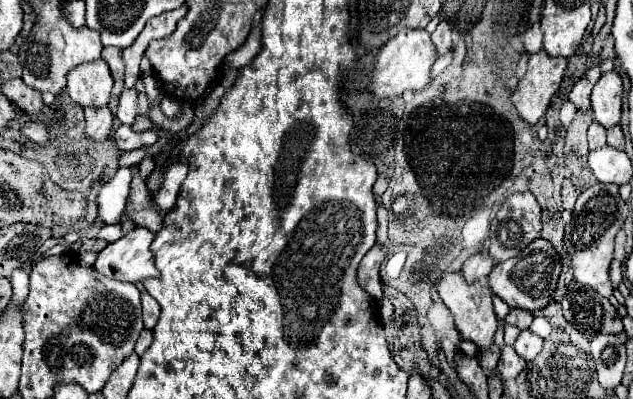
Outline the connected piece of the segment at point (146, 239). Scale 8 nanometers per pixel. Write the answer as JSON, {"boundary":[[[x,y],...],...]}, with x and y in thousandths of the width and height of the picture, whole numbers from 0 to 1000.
{"boundary":[[[212,569],[193,599],[174,609],[152,649],[148,669],[177,699],[218,709],[231,694],[250,694],[240,614],[243,584],[231,569]]]}

